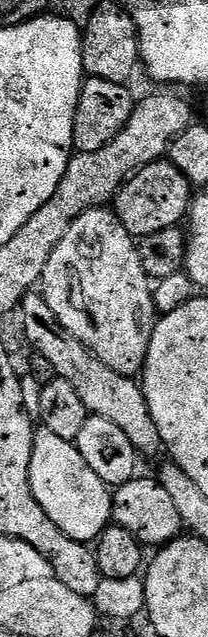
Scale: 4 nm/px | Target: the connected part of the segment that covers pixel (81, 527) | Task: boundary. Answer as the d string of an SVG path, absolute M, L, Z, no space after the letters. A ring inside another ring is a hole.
M36 429L35 447L29 464L29 484L37 504L41 504L41 508L45 508L45 516L49 516L49 520L53 520L53 524L57 524L57 528L61 528L61 532L65 532L65 536L69 536L73 540L84 544L94 543L103 535L103 531L112 525L112 491L105 479L97 476L97 472L93 472L93 468L89 468L85 456L81 456L75 442L61 440L61 436L53 436L53 432L45 429Z

